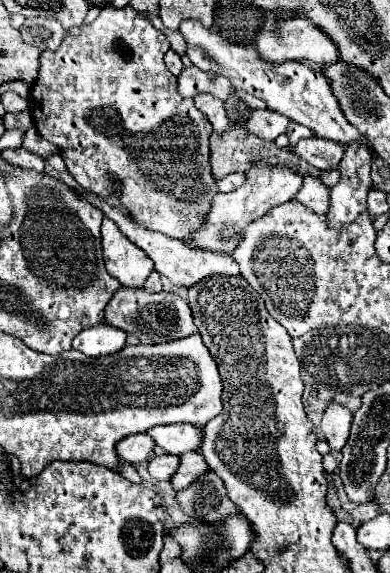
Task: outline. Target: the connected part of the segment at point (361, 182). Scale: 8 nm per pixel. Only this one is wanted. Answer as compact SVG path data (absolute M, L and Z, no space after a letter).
M350 142L346 146L346 154L338 166L340 182L334 188L330 188L330 226L350 224L358 218L358 214L366 212L366 196L372 188L372 162L374 158L366 144Z

